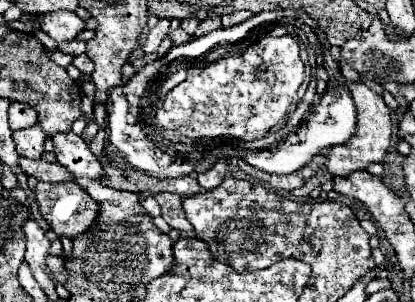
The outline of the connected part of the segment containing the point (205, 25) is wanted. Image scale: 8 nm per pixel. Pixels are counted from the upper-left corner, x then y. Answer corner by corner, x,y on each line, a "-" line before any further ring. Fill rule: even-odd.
214,16
214,18
206,18
200,22
200,26
196,28
196,36
204,36
206,32
210,30
218,30
222,24
220,24
220,16

